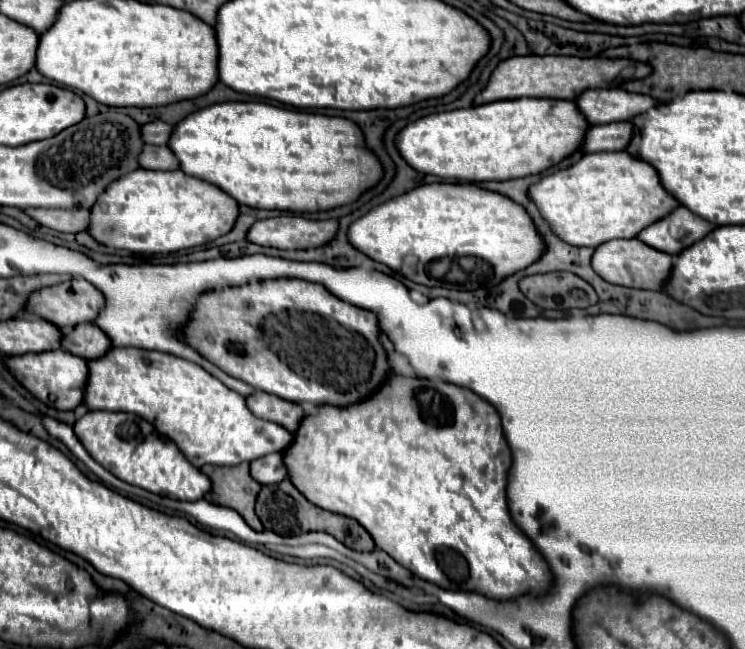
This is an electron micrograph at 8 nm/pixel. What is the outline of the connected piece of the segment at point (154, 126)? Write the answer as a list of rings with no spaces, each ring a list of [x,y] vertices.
[[[154,121],[154,123],[148,123],[144,125],[144,137],[146,137],[146,143],[148,145],[166,145],[170,135],[172,135],[172,125],[168,123],[162,123],[162,121]]]

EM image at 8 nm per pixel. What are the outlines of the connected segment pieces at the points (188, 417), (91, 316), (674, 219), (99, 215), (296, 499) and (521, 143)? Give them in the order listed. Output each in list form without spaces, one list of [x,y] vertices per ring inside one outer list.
[[[112,347],[102,357],[88,361],[88,379],[82,405],[104,411],[126,411],[150,421],[156,431],[176,443],[180,453],[194,465],[238,465],[254,457],[278,453],[290,445],[292,435],[282,425],[254,417],[246,409],[242,395],[226,389],[216,377],[210,377],[198,365],[180,361],[180,357],[134,349]]]
[[[70,279],[60,285],[42,287],[34,293],[30,293],[24,311],[32,313],[44,321],[50,321],[52,325],[56,325],[62,331],[70,331],[70,329],[74,329],[74,325],[78,325],[82,321],[94,321],[102,307],[104,307],[104,297],[94,285],[90,285],[86,279]]]
[[[680,207],[666,215],[664,219],[656,221],[654,225],[646,227],[638,235],[638,239],[664,253],[680,253],[686,247],[694,245],[694,241],[704,239],[716,227],[718,227],[716,223],[698,217],[686,207]]]
[[[136,169],[122,177],[122,181],[114,181],[102,199],[96,201],[88,231],[108,247],[130,249],[134,253],[174,253],[210,243],[230,233],[238,213],[238,201],[208,181],[190,177],[180,169]]]
[[[288,479],[274,483],[274,485],[262,485],[256,497],[256,515],[260,517],[264,529],[274,531],[278,535],[300,535],[306,531],[324,531],[334,535],[340,543],[344,543],[350,549],[356,551],[372,551],[374,549],[374,541],[368,535],[368,531],[354,519],[338,515],[338,513],[330,513],[326,509],[320,509],[316,505],[312,505]]]
[[[518,99],[518,101],[494,101],[490,105],[476,105],[470,109],[456,109],[446,113],[434,113],[404,127],[396,137],[396,147],[402,157],[420,173],[456,179],[460,183],[474,181],[504,181],[528,175],[538,175],[562,159],[580,149],[586,139],[590,123],[574,101],[558,99]]]

